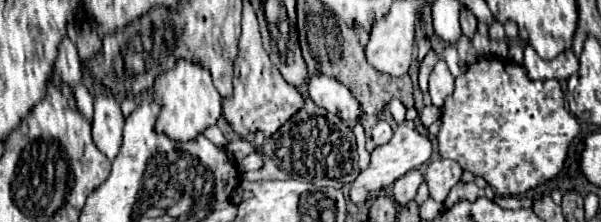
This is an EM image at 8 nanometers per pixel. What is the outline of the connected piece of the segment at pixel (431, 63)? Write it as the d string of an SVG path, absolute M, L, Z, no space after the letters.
M430 50L430 52L424 56L424 60L420 62L418 83L422 92L428 92L430 72L432 72L432 68L436 66L436 62L438 62L438 54L436 54L434 50Z

